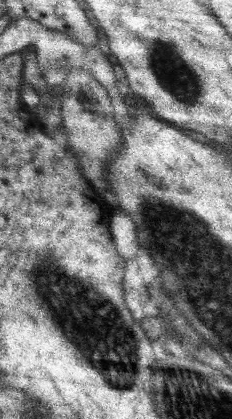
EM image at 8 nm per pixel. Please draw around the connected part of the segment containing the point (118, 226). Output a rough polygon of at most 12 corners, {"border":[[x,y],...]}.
{"border":[[118,209],[109,231],[118,255],[133,259],[139,249],[137,227]]}

